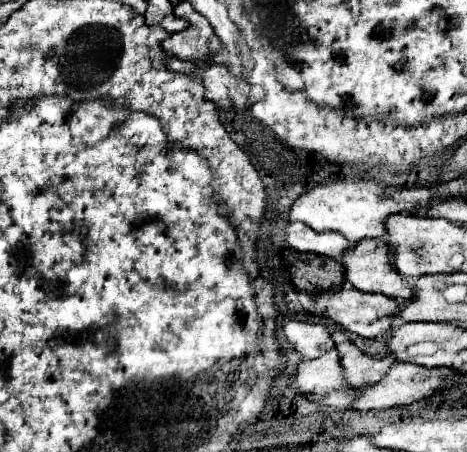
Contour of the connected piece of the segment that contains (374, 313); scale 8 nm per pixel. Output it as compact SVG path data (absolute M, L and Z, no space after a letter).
M344 287L344 289L340 289L340 293L332 293L332 295L328 293L328 297L314 297L314 299L318 301L318 309L314 311L316 315L324 315L324 317L336 321L342 329L352 331L366 339L374 339L374 337L388 333L392 329L392 321L400 307L398 299L394 299L394 297L386 297L382 293L364 293L354 287Z

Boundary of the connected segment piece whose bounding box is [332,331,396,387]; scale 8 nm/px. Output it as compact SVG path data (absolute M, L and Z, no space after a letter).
M334 331L332 333L336 341L336 349L342 355L342 369L344 377L350 385L360 387L360 385L376 385L384 379L388 369L396 363L396 357L372 357L366 355L362 349L358 349L344 331Z

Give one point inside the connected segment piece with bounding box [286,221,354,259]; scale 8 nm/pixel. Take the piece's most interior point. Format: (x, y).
(301, 238)

